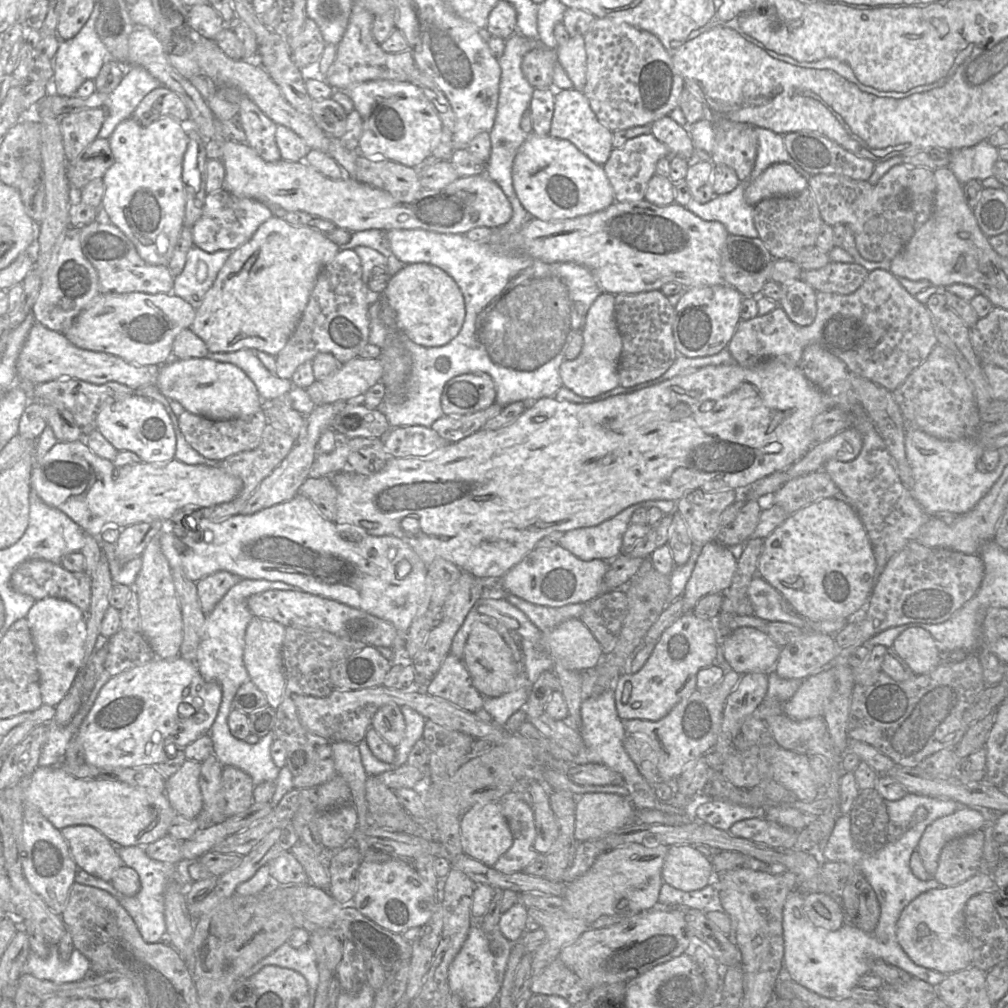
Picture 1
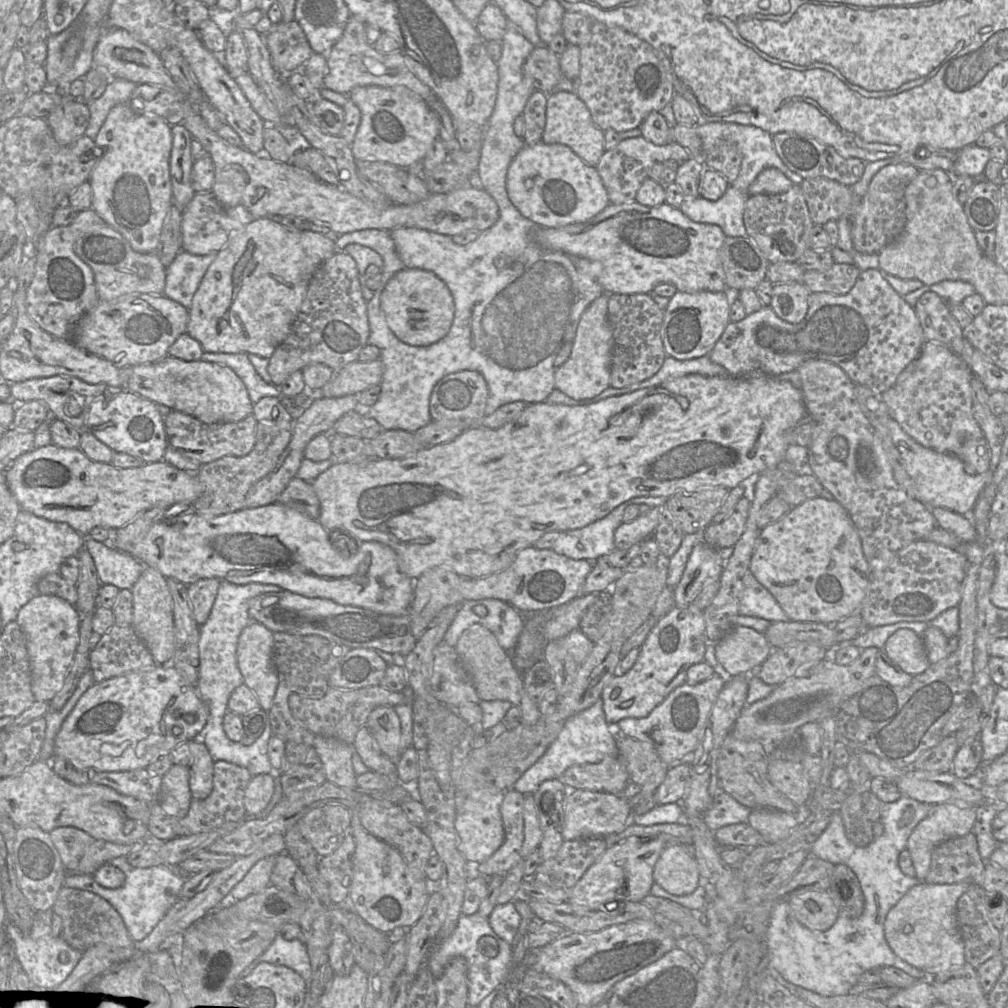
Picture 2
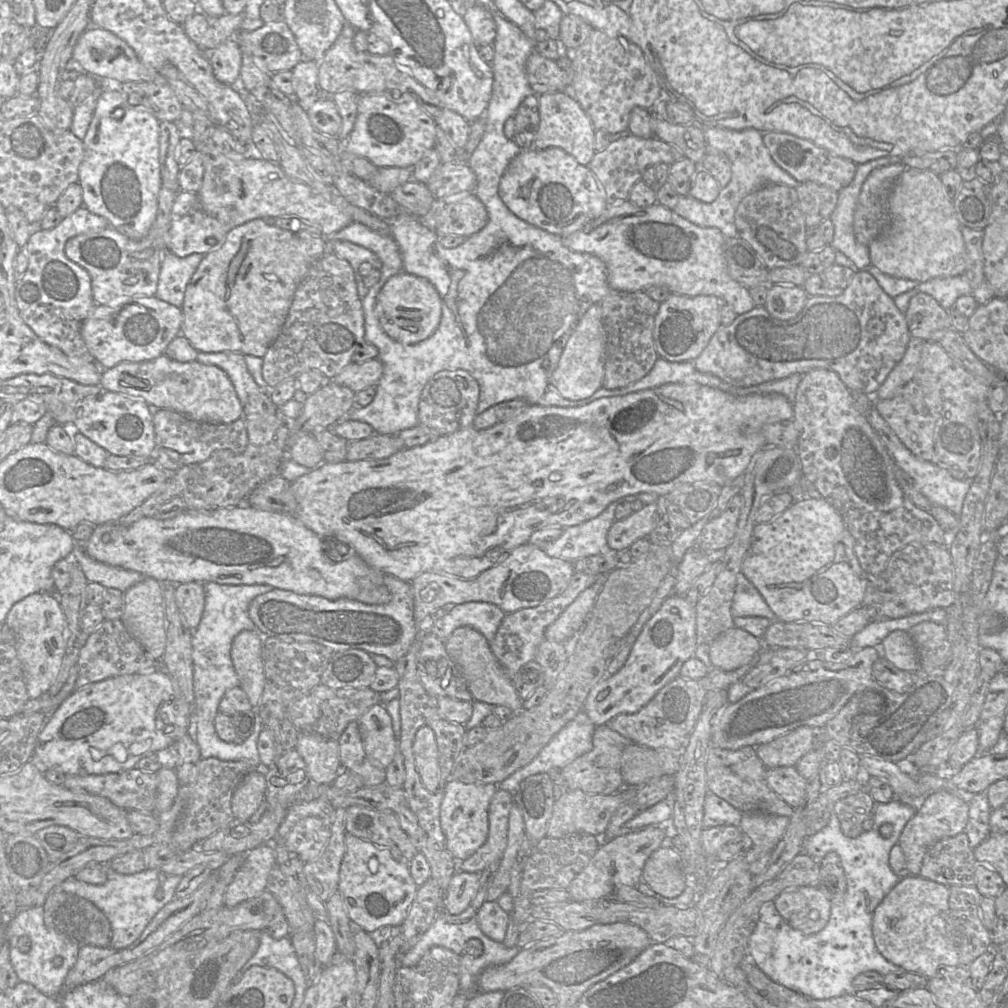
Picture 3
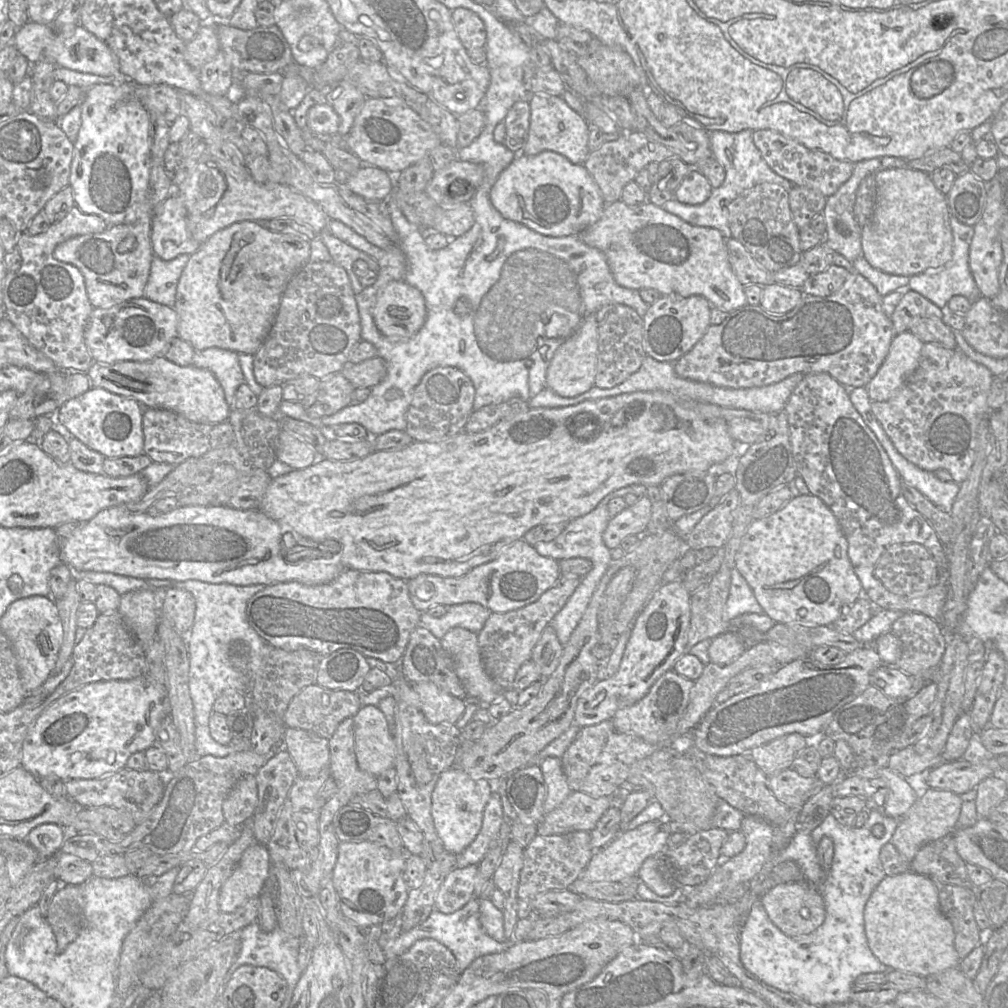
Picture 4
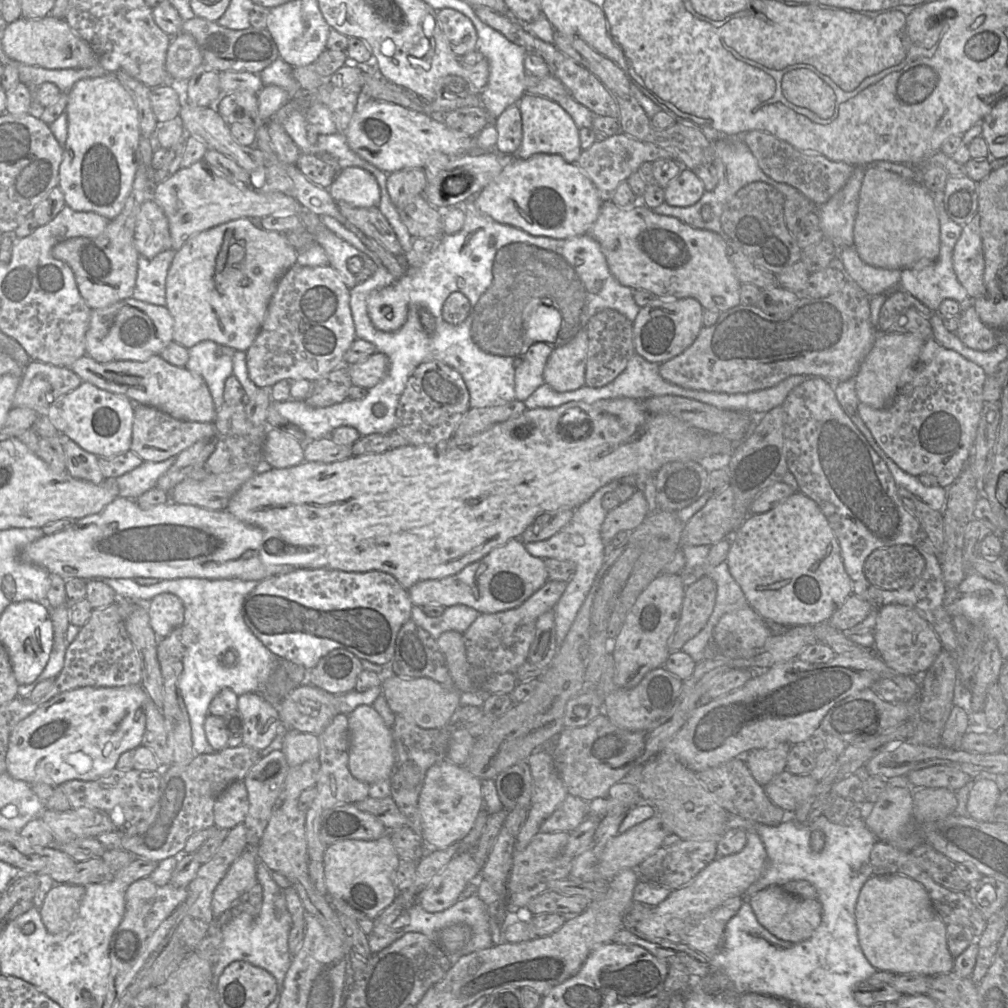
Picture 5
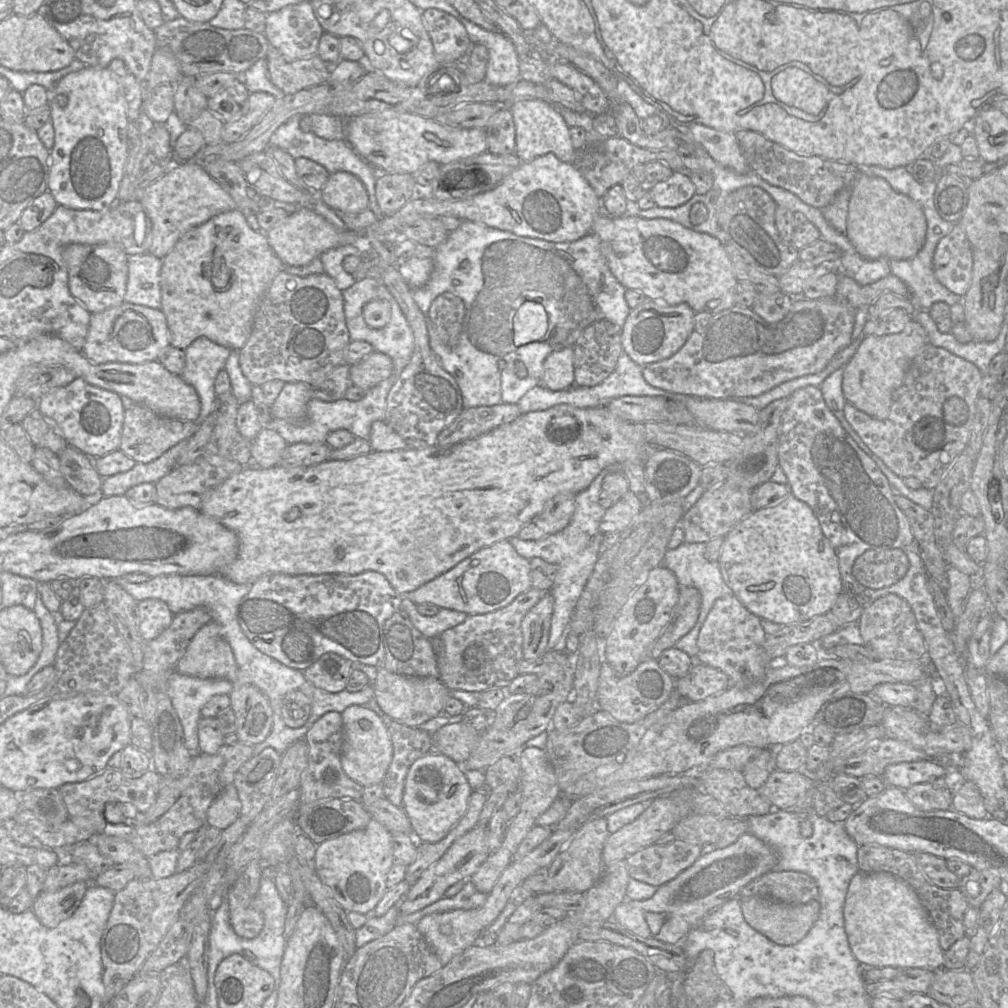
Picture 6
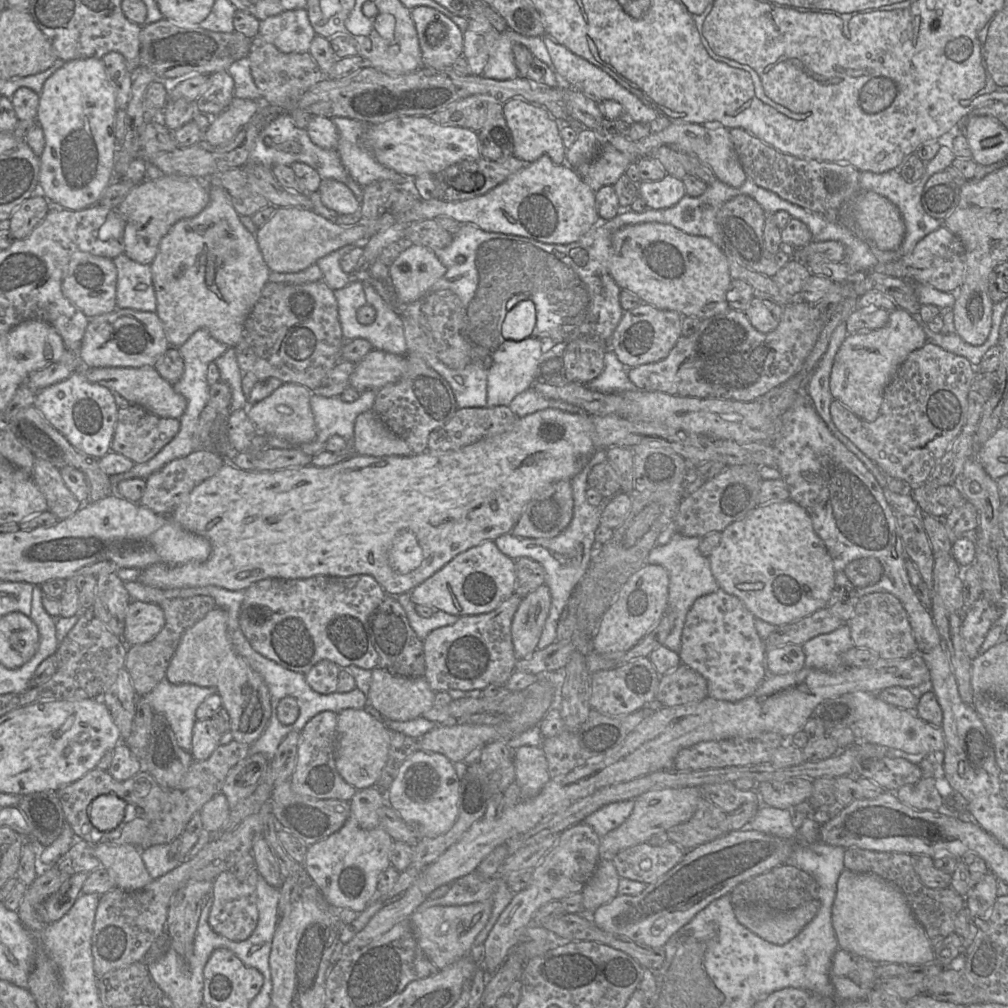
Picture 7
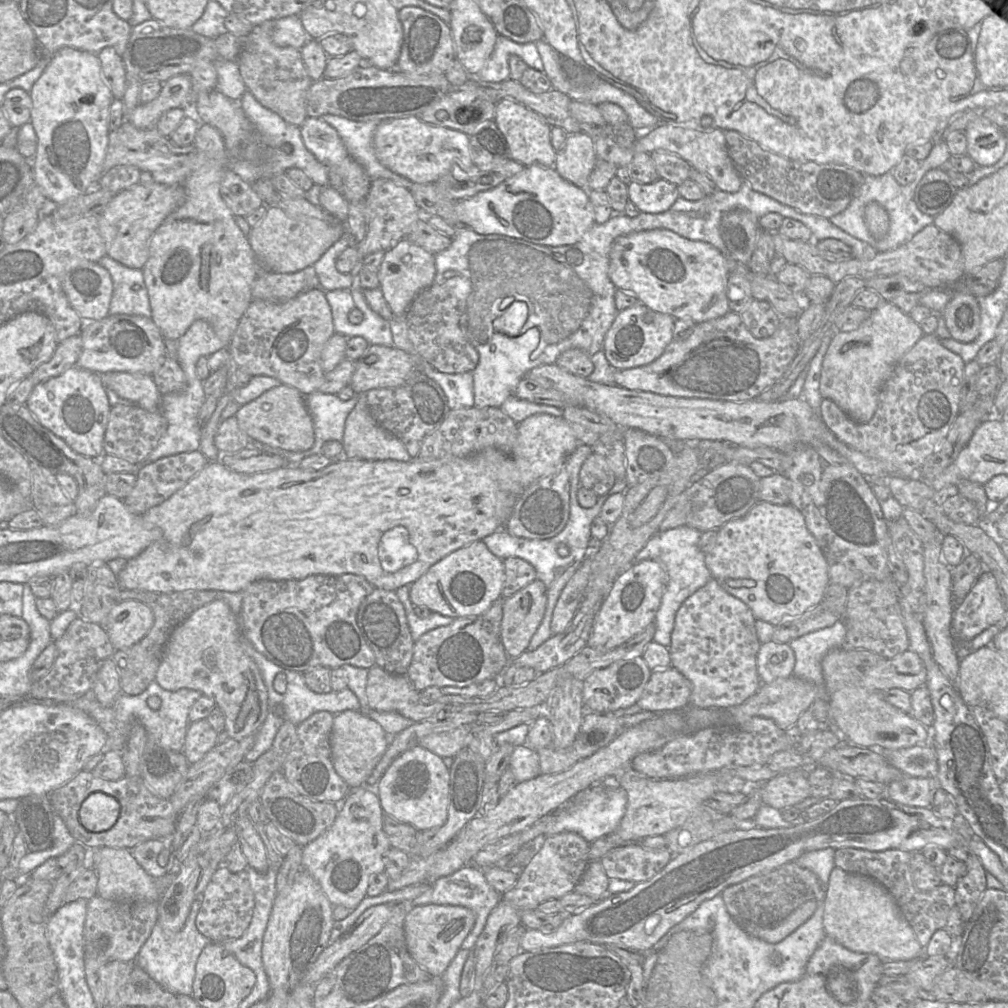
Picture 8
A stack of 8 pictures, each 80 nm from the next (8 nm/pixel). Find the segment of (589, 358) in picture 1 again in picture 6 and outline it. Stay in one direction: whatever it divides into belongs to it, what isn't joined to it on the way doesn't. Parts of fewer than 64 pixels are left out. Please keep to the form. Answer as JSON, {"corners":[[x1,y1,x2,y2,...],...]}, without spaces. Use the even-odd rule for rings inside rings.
{"corners":[[573,346,556,348,545,359,541,384,552,390,570,388,575,383]]}

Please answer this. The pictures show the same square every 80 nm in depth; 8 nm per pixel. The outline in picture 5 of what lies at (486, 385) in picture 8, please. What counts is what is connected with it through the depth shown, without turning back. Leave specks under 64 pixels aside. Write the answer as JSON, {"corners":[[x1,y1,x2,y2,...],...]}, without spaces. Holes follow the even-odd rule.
{"corners":[[536,342,516,360,515,399,525,401,544,384,543,372,555,343]]}

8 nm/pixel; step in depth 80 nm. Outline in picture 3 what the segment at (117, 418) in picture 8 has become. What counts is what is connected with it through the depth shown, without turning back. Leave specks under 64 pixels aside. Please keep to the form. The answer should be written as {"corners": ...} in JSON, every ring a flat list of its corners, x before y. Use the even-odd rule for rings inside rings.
{"corners":[[156,409,153,412,153,425,155,448,152,459,154,462,156,457,164,453,181,465,196,464,205,461,218,450,242,453,248,444,243,417,231,423,204,423,192,420,170,409]]}

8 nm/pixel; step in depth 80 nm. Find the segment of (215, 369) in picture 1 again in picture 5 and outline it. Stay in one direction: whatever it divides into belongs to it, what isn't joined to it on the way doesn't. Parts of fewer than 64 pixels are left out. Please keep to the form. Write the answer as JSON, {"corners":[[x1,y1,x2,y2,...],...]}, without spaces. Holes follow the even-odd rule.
{"corners":[[87,355,77,359,70,367,83,381,100,389,125,396,129,400,159,409,170,416,193,422,213,422,217,414,213,399,203,378,185,366,177,367,160,355,143,362,112,361,100,363]]}

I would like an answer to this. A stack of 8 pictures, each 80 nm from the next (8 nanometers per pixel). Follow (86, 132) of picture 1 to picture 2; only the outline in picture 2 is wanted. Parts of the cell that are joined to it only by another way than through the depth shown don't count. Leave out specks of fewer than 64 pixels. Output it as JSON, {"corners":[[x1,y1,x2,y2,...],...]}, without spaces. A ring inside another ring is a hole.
{"corners":[[63,97,46,120,56,140,66,146,85,135,89,119,90,112,85,103]]}

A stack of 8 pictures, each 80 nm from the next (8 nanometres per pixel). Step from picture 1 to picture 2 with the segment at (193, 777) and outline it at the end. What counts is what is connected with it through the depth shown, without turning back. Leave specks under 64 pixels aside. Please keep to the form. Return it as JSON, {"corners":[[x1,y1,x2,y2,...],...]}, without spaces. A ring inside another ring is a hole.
{"corners":[[173,765,162,776,158,803,165,814,182,818,188,813,193,798,189,778,189,767,182,765]]}

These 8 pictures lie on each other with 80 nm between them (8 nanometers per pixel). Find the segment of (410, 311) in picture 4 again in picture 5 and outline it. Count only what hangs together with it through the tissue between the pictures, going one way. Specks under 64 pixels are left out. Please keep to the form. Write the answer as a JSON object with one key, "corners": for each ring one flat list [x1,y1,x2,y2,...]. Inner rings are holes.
{"corners":[[392,284,368,298,367,312,375,328,383,332,394,332,407,319,408,302]]}

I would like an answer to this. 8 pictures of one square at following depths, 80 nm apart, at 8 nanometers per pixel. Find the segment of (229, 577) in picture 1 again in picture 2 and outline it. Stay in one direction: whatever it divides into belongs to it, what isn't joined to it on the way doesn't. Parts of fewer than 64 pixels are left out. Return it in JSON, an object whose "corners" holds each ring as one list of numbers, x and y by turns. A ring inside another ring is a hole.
{"corners":[[205,578,188,585,188,597,196,622,201,626,205,623,221,583,219,578]]}

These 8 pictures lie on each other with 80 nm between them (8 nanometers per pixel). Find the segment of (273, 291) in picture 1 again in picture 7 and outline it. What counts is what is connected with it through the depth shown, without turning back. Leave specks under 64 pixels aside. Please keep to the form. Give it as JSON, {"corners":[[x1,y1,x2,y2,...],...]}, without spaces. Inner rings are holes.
{"corners":[[208,182,207,185,210,195,208,205,195,217,181,219,172,226,169,232,161,239,158,252,150,264,152,284,155,289,157,299,157,307,155,312,163,323,166,338,170,346,177,348,183,345,188,338,199,329,207,330,214,339,226,344,230,348,234,348,242,337,244,323,259,299,263,288,269,282,269,275,271,273,263,259,255,233,250,233,241,223,240,215,236,212,232,204,226,199,222,190,217,186,210,185]]}

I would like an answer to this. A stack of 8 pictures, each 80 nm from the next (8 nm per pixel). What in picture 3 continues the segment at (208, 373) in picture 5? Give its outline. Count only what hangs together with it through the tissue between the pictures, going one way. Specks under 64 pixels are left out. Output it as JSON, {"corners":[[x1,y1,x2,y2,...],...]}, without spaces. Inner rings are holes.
{"corners":[[198,352,195,361,217,366,223,370,233,384,237,397,243,406,247,403,249,395,264,391,255,382,247,369,244,355,239,352]]}

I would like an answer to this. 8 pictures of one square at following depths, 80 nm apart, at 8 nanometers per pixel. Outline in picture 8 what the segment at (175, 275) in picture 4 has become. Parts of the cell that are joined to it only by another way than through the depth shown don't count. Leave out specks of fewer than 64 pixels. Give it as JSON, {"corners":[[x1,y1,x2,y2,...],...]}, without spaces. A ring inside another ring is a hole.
{"corners":[[109,256,97,262,109,271,113,282,109,315,150,317,151,306,142,269,129,268]]}

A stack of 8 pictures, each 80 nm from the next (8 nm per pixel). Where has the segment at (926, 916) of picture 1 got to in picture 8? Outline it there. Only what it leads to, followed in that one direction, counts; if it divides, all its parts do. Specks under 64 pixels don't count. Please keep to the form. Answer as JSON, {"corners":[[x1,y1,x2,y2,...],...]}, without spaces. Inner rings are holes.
{"corners":[[834,867,825,890,823,926,826,935,836,943,853,952,875,954,883,962,924,957,924,948,893,896,885,886,868,876]]}

